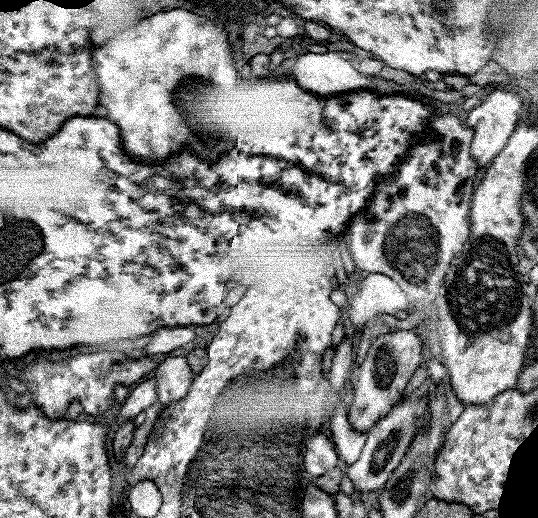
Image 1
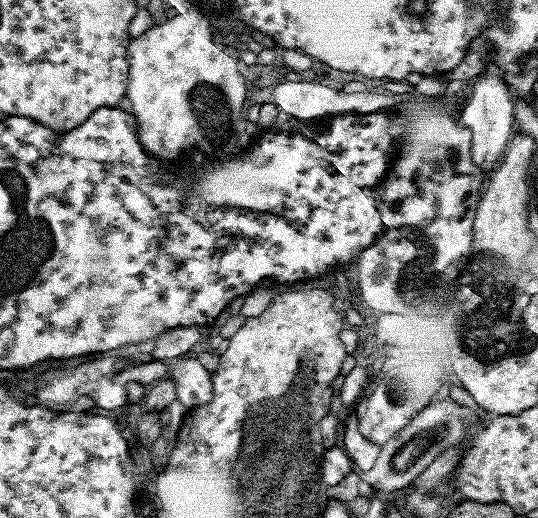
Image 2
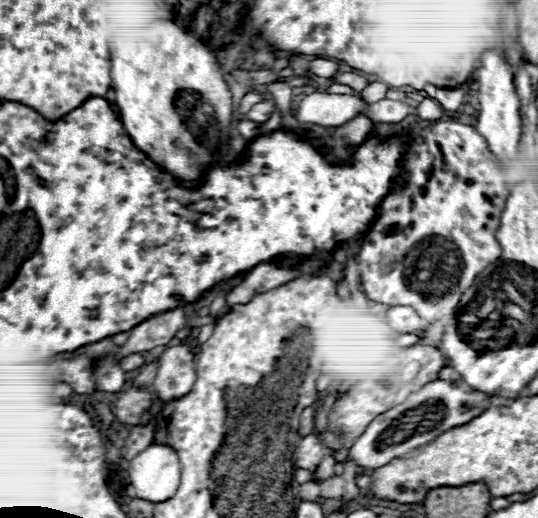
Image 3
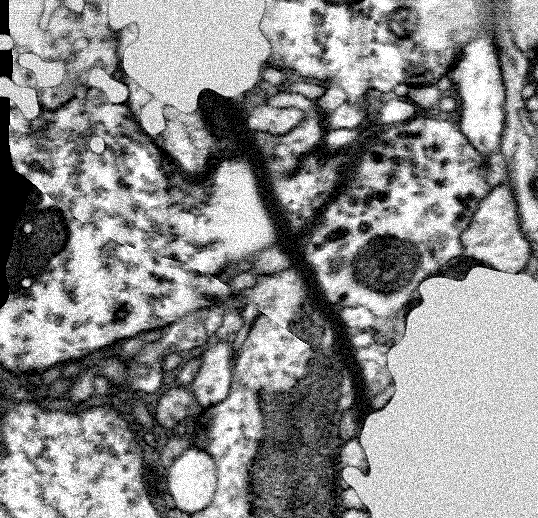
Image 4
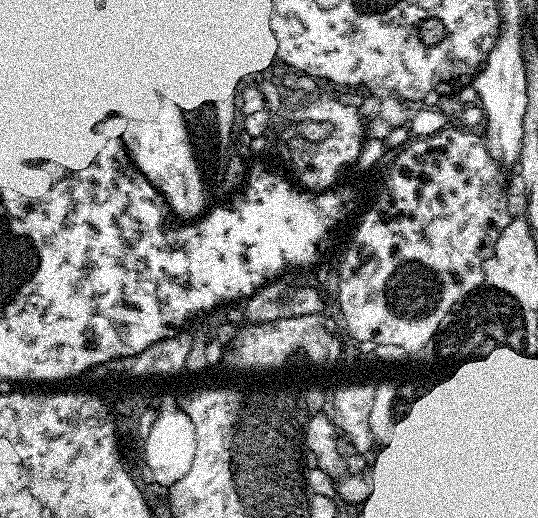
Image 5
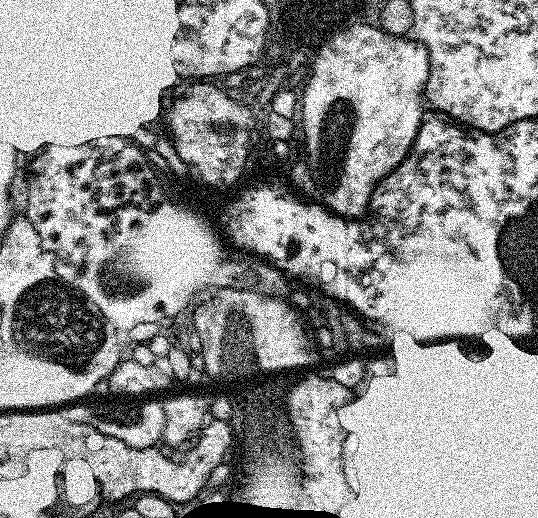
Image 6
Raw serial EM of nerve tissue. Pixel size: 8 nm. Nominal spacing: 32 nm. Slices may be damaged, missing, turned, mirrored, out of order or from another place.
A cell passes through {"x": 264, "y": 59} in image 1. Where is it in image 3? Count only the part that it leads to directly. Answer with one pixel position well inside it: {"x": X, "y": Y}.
{"x": 263, "y": 112}

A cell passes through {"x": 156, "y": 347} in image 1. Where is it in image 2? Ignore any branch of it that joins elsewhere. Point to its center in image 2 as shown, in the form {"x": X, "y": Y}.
{"x": 178, "y": 341}

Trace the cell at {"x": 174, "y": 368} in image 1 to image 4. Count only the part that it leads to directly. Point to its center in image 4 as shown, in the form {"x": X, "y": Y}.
{"x": 211, "y": 386}

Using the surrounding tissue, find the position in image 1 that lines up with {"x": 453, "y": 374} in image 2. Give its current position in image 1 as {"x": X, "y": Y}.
{"x": 437, "y": 349}

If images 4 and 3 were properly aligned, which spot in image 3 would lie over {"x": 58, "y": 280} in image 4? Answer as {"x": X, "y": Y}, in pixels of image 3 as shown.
{"x": 31, "y": 287}

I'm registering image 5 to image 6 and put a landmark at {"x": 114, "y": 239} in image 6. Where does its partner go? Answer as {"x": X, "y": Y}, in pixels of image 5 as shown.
{"x": 423, "y": 250}

